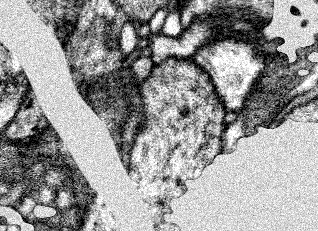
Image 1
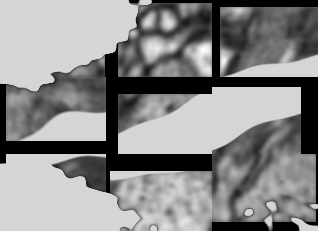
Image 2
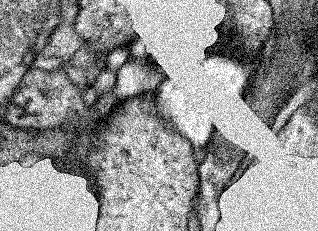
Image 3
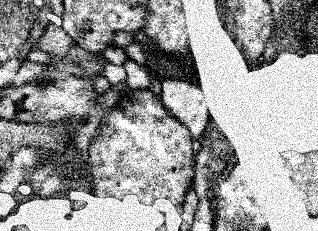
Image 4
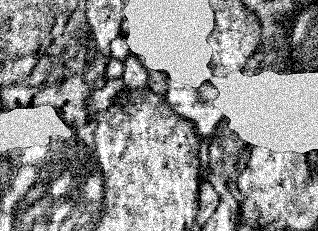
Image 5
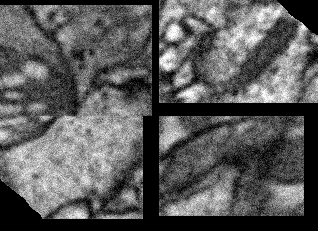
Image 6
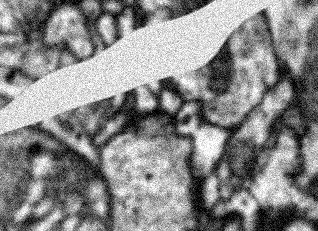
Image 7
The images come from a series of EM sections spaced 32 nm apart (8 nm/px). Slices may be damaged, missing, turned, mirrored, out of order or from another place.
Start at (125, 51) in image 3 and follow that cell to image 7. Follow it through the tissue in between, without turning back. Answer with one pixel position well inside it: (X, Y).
(107, 25)

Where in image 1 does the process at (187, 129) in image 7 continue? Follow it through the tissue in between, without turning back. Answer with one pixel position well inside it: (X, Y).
(232, 67)

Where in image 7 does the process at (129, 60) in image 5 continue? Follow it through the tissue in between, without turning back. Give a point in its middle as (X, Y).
(147, 101)

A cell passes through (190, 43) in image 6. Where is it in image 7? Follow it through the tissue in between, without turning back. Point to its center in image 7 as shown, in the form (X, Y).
(126, 22)

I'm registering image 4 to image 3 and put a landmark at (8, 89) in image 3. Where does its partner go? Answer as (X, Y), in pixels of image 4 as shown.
(3, 84)

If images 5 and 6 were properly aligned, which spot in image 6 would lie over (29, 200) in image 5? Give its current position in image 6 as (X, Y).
(8, 95)

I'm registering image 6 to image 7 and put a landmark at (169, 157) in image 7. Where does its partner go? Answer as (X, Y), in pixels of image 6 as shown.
(124, 126)

